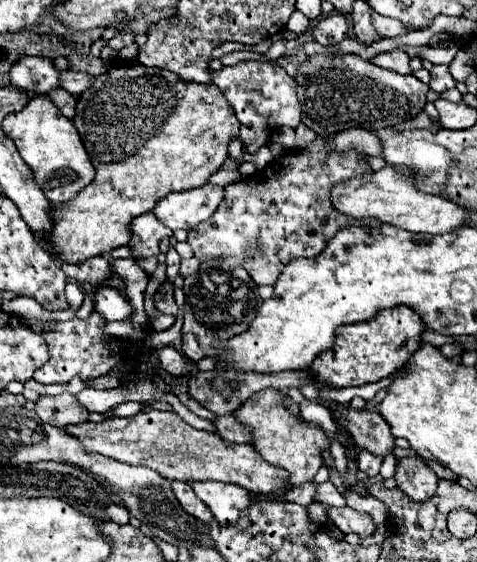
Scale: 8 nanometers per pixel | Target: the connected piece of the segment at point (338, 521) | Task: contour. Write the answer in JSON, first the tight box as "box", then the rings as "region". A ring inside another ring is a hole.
{"box":[327,507,375,539],"region":[[[331,507],[327,511],[327,517],[347,535],[347,533],[355,533],[361,539],[369,537],[375,533],[375,525],[371,521],[371,517],[367,513],[359,513],[351,507]]]}

